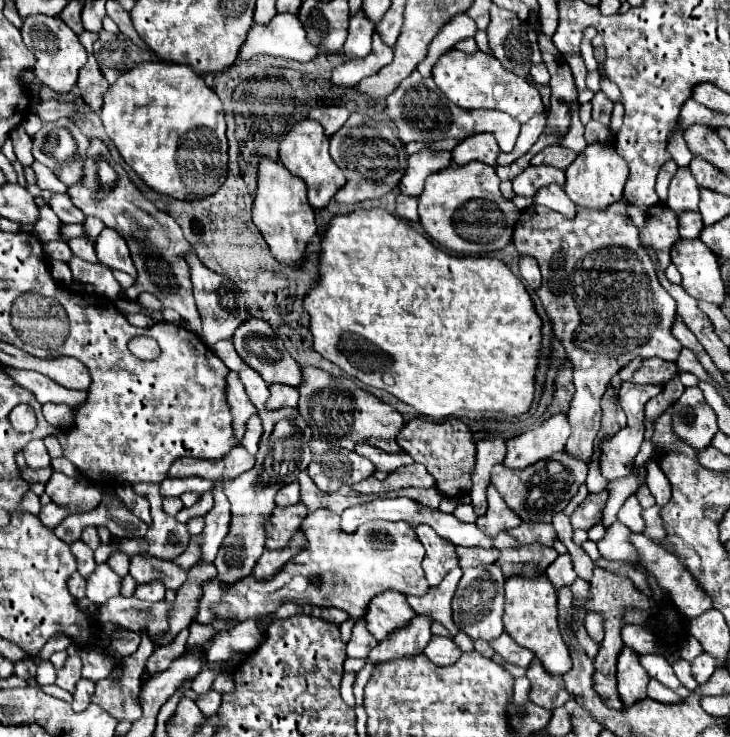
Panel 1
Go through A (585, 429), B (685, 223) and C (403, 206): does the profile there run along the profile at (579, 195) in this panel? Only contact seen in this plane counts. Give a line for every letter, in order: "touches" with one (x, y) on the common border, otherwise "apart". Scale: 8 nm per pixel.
A: touches (598, 209)
B: apart
C: apart

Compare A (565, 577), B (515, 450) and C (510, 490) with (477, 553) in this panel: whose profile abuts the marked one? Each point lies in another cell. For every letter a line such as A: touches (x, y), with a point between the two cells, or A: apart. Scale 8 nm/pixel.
A: apart
B: apart
C: apart

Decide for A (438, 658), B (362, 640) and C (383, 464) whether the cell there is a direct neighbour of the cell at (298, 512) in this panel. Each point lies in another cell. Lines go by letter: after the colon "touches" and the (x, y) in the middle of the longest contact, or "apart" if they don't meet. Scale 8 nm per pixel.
A: apart
B: apart
C: apart

